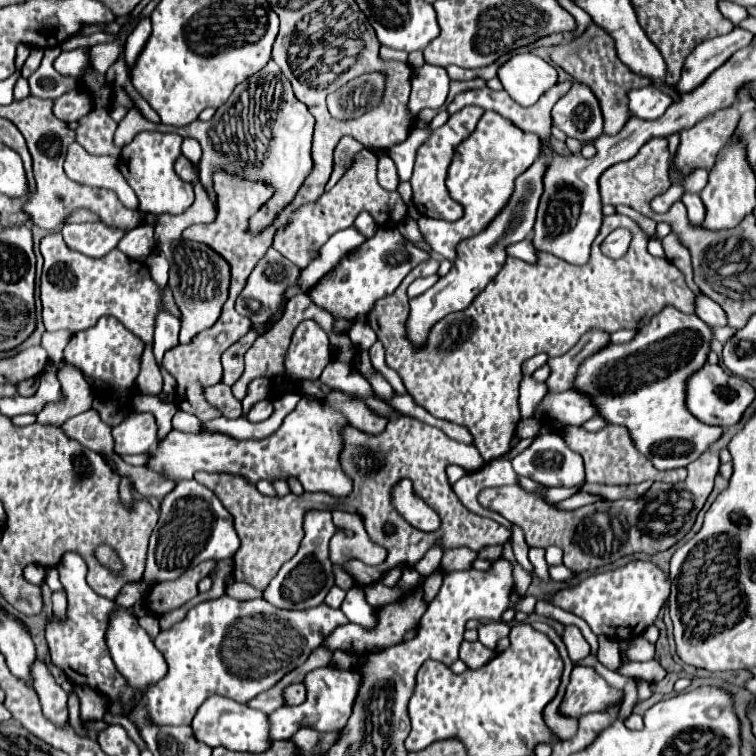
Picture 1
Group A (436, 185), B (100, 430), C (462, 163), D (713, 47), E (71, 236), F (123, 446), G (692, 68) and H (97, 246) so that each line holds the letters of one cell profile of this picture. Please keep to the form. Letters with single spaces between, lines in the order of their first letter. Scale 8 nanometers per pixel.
A
B
C
D G
E H
F

